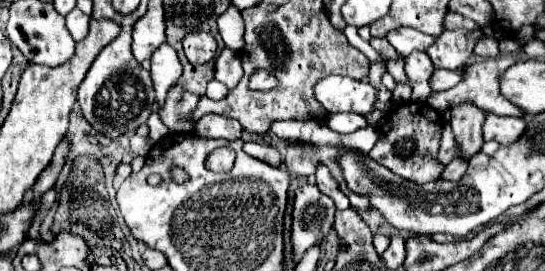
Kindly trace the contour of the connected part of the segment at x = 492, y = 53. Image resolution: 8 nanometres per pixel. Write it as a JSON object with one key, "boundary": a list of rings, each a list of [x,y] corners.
{"boundary":[[[480,36],[476,46],[474,46],[474,54],[478,54],[480,58],[496,58],[498,56],[498,40],[490,38],[490,36]]]}

